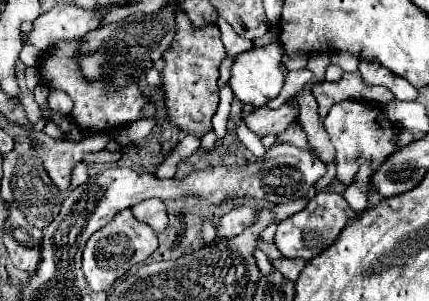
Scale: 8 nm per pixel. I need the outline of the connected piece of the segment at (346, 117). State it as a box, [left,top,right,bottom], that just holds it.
[325,100,399,186]

